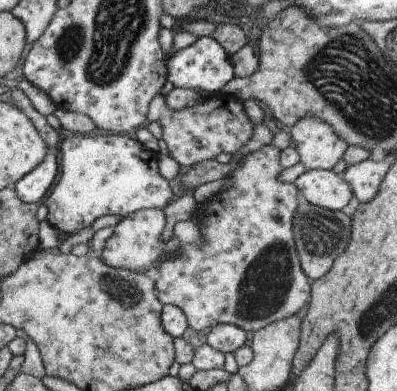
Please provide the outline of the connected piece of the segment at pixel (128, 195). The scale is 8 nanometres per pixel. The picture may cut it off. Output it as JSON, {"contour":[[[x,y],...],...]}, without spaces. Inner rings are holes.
{"contour":[[[99,131],[96,136],[63,134],[57,150],[60,155],[60,174],[46,198],[48,212],[45,218],[58,232],[65,235],[72,235],[90,226],[96,218],[105,214],[126,217],[142,208],[166,208],[178,196],[177,185],[162,178],[158,172],[158,154],[145,150],[136,139],[132,140],[126,135]]]}

